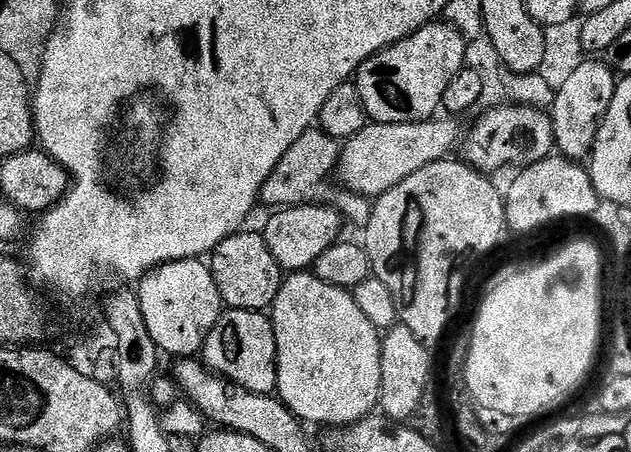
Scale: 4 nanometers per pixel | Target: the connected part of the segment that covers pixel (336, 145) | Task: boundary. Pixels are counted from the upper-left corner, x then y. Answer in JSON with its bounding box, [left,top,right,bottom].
[260,127,373,227]

